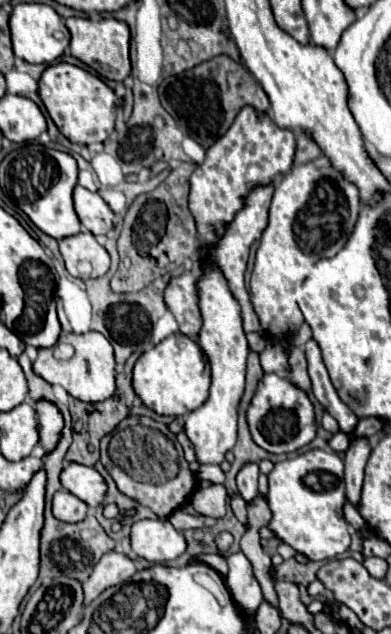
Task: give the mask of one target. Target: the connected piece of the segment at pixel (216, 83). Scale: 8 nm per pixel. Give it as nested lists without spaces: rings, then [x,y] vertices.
[[[214,57],[210,61],[204,61],[194,69],[180,73],[176,79],[166,77],[158,87],[158,93],[162,107],[174,117],[178,127],[204,149],[208,149],[230,129],[234,117],[242,107],[250,105],[260,115],[266,115],[270,105],[264,89],[254,81],[250,71],[234,63],[230,57]]]

